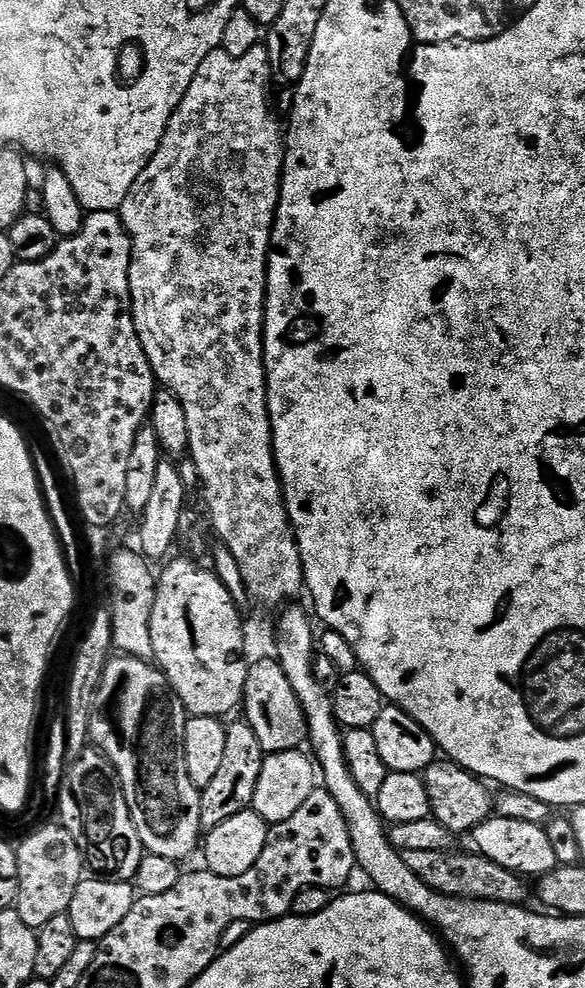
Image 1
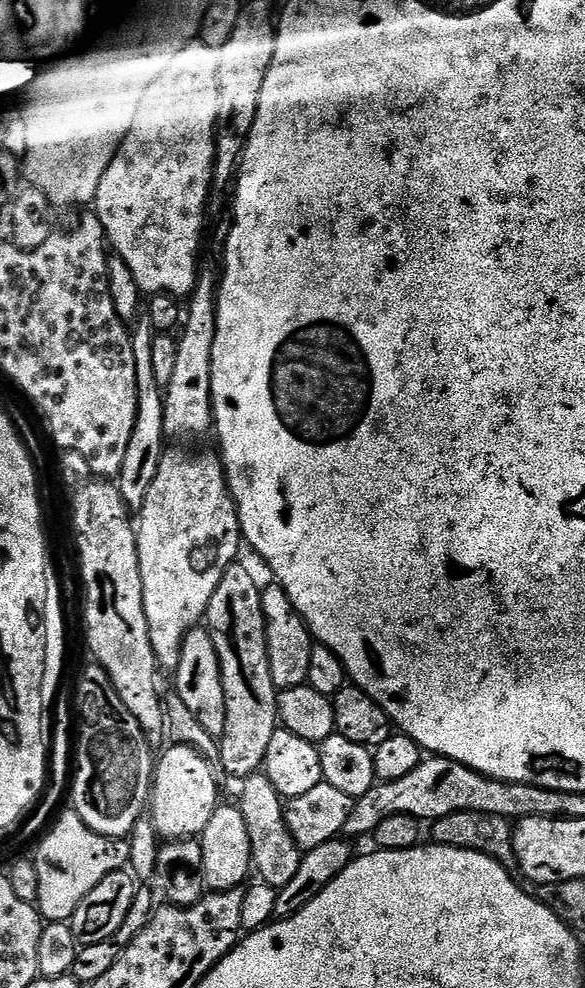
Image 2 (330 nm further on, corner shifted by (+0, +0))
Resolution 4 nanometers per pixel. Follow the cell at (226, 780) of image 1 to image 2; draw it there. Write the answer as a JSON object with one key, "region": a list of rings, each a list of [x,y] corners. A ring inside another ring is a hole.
{"region":[[[233,570],[220,583],[208,607],[206,631],[220,659],[226,694],[226,730],[220,740],[223,771],[244,782],[265,767],[280,715],[280,692],[271,674],[263,591],[250,573]]]}

